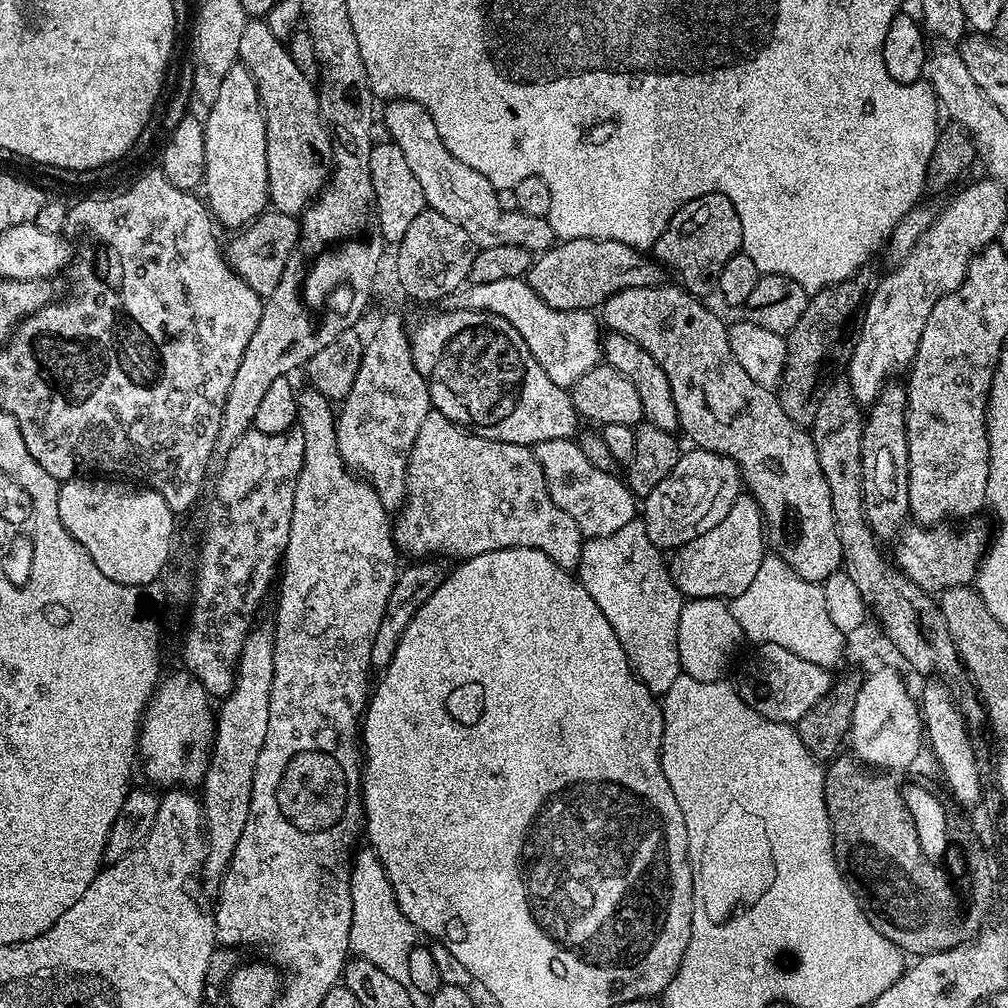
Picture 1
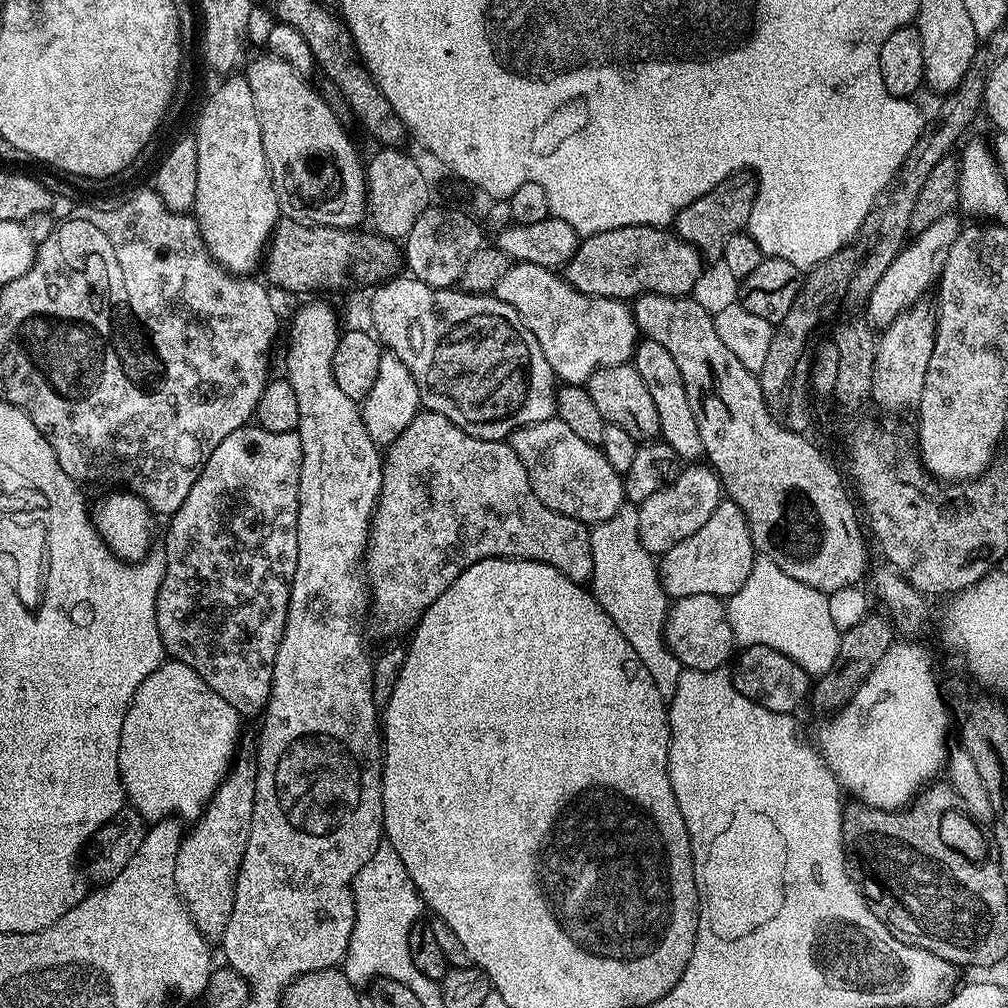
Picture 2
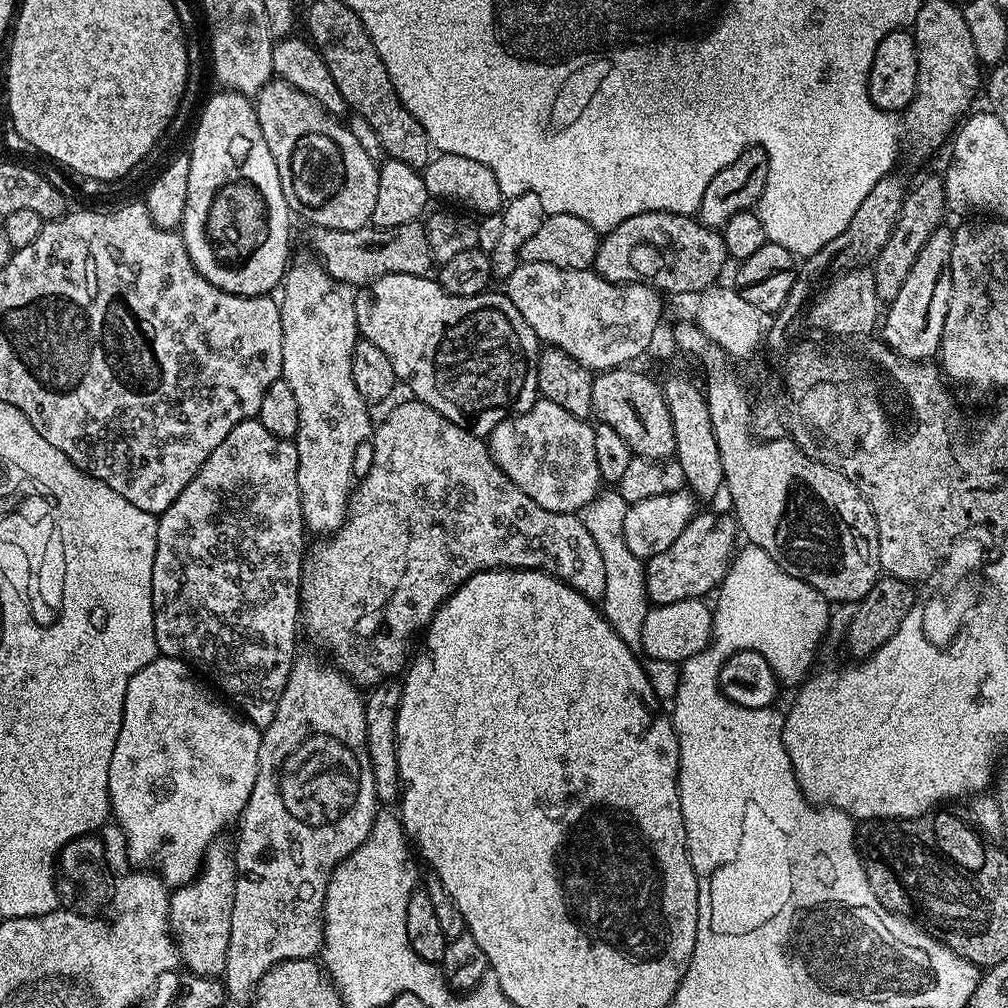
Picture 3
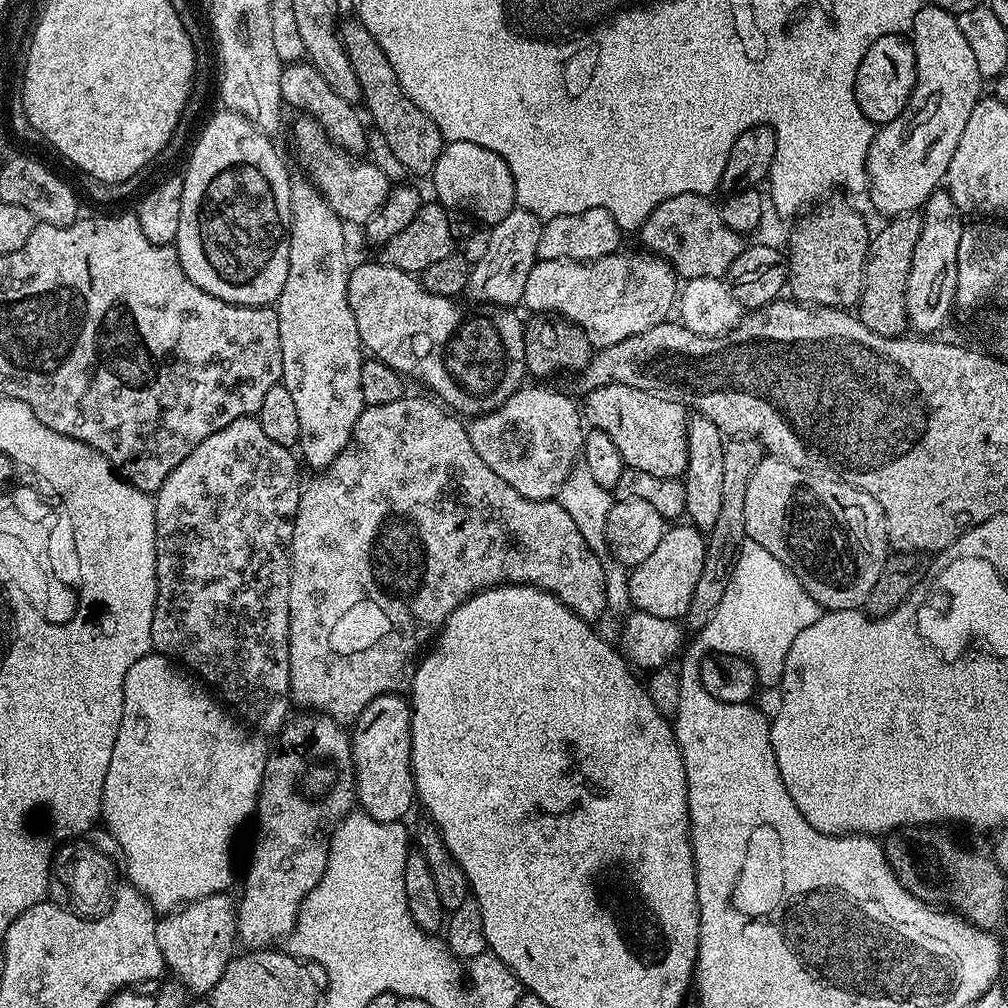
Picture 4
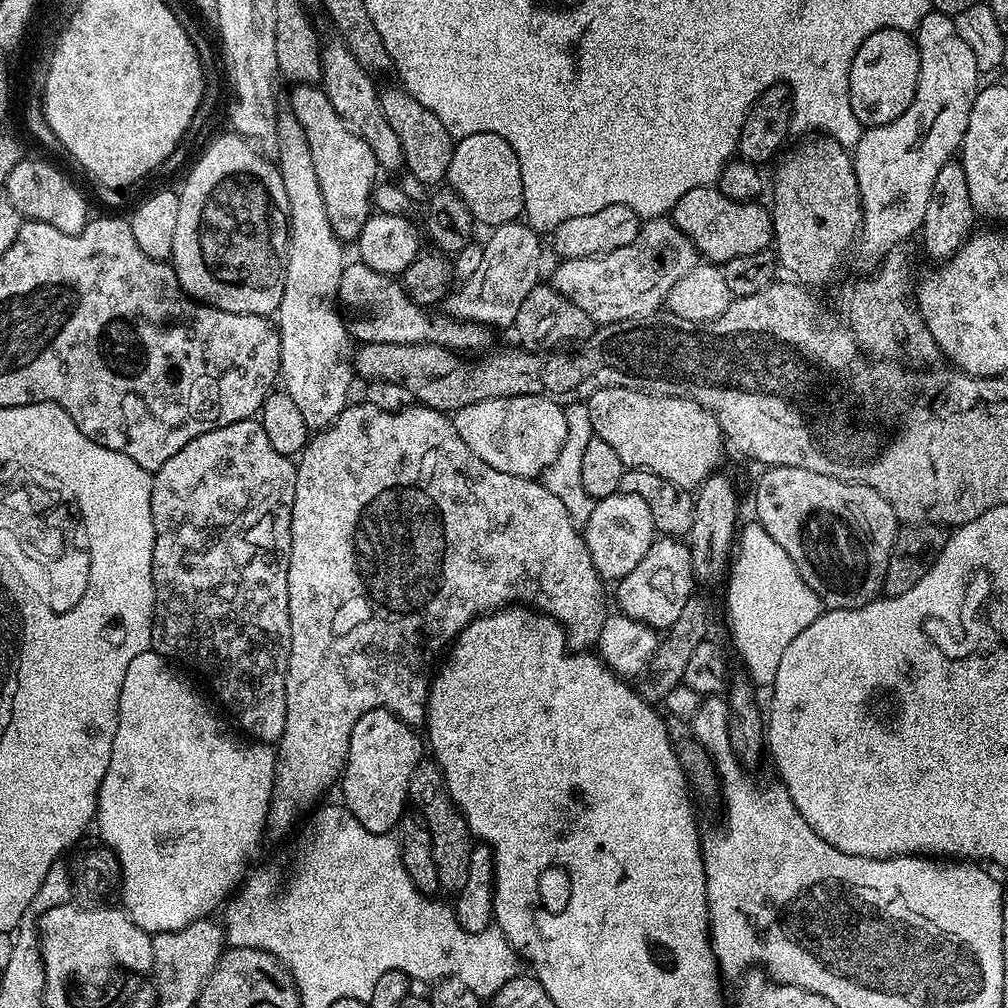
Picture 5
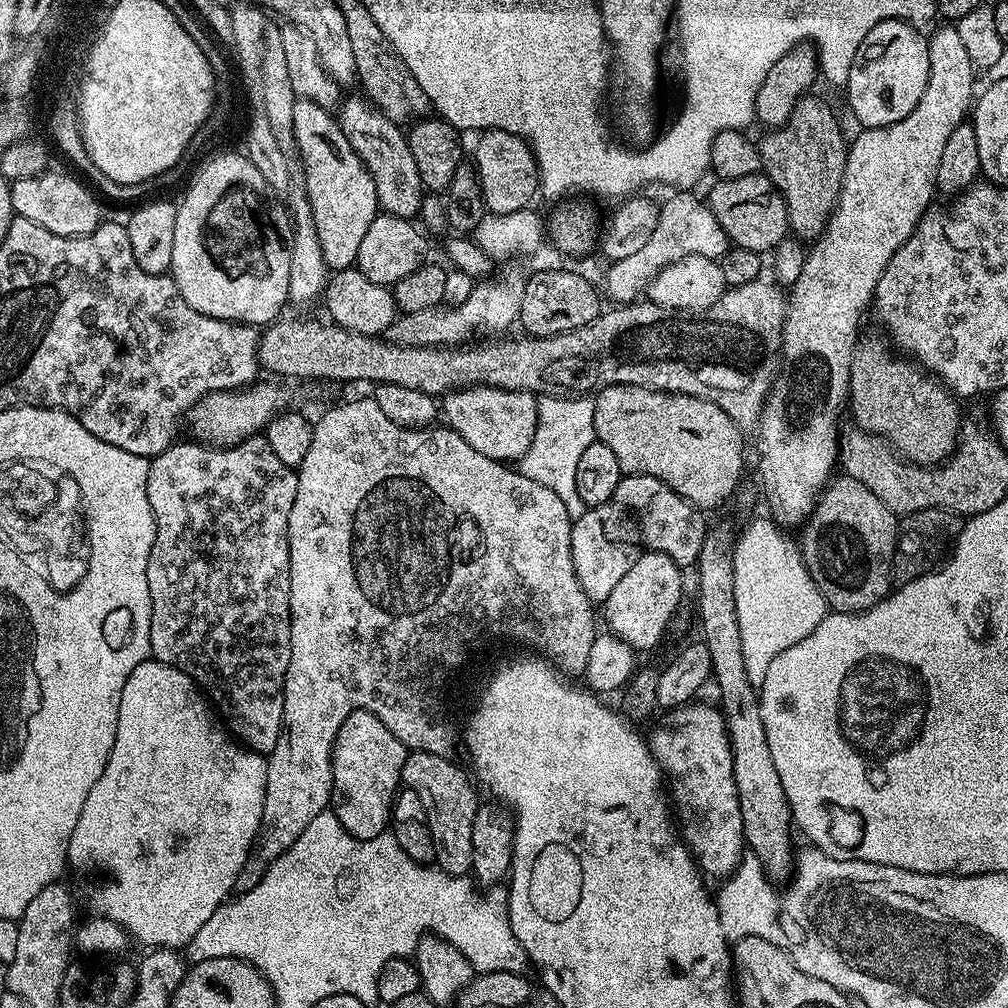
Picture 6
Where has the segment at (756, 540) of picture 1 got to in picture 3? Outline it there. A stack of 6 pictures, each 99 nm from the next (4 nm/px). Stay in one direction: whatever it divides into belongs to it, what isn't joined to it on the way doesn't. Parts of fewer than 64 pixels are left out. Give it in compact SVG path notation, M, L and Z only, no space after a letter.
M697 511L686 530L678 534L678 539L667 550L646 561L644 577L649 601L653 605L669 604L699 600L707 597L707 592L715 593L728 572L728 565L732 563L737 547L736 536L738 540L738 525L731 515L719 516L716 512Z

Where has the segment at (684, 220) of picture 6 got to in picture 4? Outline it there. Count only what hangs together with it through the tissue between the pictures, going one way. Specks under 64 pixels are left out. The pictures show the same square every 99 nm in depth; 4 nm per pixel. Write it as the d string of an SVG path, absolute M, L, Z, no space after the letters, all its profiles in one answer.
M628 252L625 256L613 254L583 262L537 260L530 270L530 278L526 278L523 307L528 307L532 314L555 314L559 319L578 325L596 350L642 334L669 319L668 311L671 308L673 311L678 300L678 277L668 261L655 254L640 252Z

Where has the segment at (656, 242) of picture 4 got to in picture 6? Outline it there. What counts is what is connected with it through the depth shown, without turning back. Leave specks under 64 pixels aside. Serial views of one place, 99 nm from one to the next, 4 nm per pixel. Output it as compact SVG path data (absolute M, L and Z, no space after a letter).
M757 174L733 180L716 180L713 185L706 195L707 206L735 247L768 254L789 235L786 202L768 176Z

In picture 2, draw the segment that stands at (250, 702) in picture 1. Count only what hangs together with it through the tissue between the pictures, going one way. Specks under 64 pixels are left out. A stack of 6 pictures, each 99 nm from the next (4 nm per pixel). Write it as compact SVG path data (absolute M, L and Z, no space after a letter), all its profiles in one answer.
M237 755L224 781L208 799L203 814L191 825L178 850L174 886L178 886L178 894L184 899L190 918L209 942L219 941L223 937L234 910L238 870L246 854L246 842L250 842L255 793L256 761L251 755Z

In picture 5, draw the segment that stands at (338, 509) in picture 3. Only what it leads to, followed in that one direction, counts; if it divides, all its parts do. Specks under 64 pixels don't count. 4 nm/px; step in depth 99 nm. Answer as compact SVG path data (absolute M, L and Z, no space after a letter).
M290 110L277 111L277 116L278 154L274 157L274 163L276 169L282 174L282 187L286 189L286 202L288 203L288 261L286 262L286 278L284 279L284 289L282 290L282 302L280 303L280 310L278 313L278 331L280 333L279 379L282 381L282 390L286 394L290 394L290 398L294 398L294 403L297 404L302 418L306 418L306 426L308 429L323 430L327 428L328 425L333 424L338 418L338 414L342 414L342 410L348 407L350 403L348 391L352 388L352 376L354 377L354 340L350 335L350 329L346 323L345 317L338 307L340 279L342 278L342 270L346 263L346 257L344 257L345 245L334 234L334 230L330 226L330 218L326 218L326 202L322 202L322 189L318 186L318 177L314 171L314 162L310 155L310 146L306 143L306 130L302 130L298 118L294 118L294 114Z

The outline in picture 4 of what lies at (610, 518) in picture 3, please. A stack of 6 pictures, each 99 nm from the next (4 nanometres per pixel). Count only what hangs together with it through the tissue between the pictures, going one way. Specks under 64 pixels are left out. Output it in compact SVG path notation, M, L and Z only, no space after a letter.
M580 462L572 469L572 473L562 482L558 502L566 514L570 514L570 519L574 521L574 526L578 526L578 531L582 533L582 538L586 538L586 546L590 546L592 553L602 560L602 570L606 578L606 602L608 612L620 612L624 614L632 608L630 598L630 586L628 585L629 569L625 565L618 563L608 551L608 519L610 510L614 503L614 496L609 489L598 486L594 478L590 478L590 470Z

